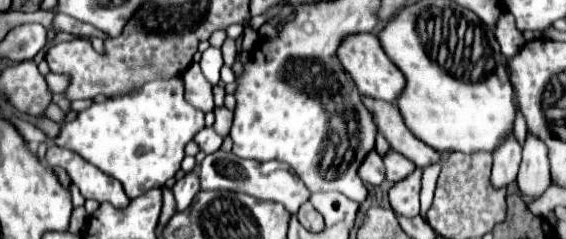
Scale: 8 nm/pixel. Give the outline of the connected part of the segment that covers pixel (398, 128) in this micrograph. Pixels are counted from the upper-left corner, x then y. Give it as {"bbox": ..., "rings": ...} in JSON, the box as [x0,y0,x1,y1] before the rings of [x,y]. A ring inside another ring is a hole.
{"bbox":[361,95,439,167],"rings":[[[365,95],[361,97],[361,101],[363,101],[363,105],[367,105],[369,113],[373,115],[373,121],[377,123],[379,131],[385,135],[385,139],[389,141],[393,151],[405,155],[417,167],[427,167],[429,163],[435,163],[439,159],[439,153],[433,147],[425,145],[421,139],[417,139],[407,129],[399,109],[393,103],[377,101],[377,99],[365,97]]]}

